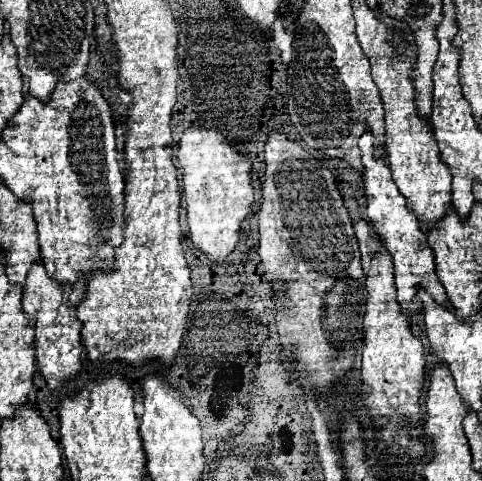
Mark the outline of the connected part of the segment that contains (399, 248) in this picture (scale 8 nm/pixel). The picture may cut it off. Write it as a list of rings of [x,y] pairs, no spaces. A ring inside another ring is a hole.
[[[365,133],[359,139],[359,149],[363,155],[363,165],[365,165],[363,181],[365,181],[365,195],[367,195],[367,217],[373,223],[375,233],[379,235],[379,239],[383,241],[385,249],[389,251],[391,259],[393,259],[397,301],[403,307],[403,313],[411,319],[413,315],[417,315],[421,311],[421,305],[413,303],[419,287],[425,289],[427,293],[431,293],[431,297],[437,303],[441,303],[445,309],[451,309],[447,293],[435,273],[435,259],[433,259],[433,251],[427,243],[427,235],[423,231],[419,231],[419,223],[417,223],[415,215],[411,215],[411,211],[407,211],[407,201],[399,193],[397,185],[393,183],[391,171],[389,171],[385,159],[373,157],[373,135],[371,133]]]

